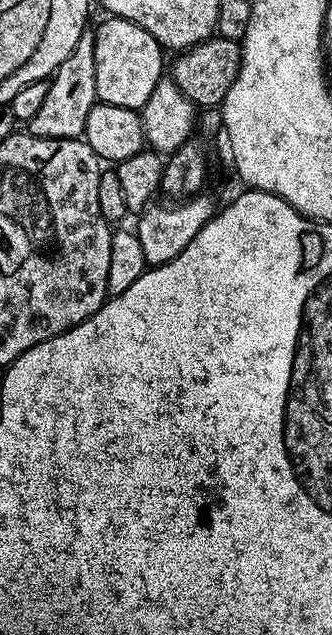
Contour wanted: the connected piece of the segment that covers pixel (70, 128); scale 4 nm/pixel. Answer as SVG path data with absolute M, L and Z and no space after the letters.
M85 32L81 40L61 60L47 82L45 101L37 111L37 116L29 124L30 133L38 138L78 138L85 128L85 120L89 117L89 108L93 108L97 101L97 68L95 67L95 36Z

